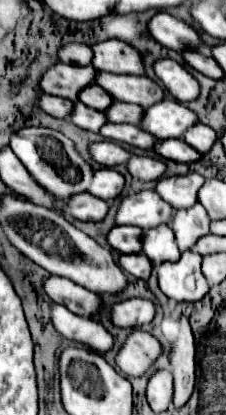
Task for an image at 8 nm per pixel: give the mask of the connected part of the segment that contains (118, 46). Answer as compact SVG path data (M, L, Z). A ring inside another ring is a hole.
M123 40L97 42L93 46L93 52L93 66L97 66L97 70L107 70L111 74L145 74L139 50Z

